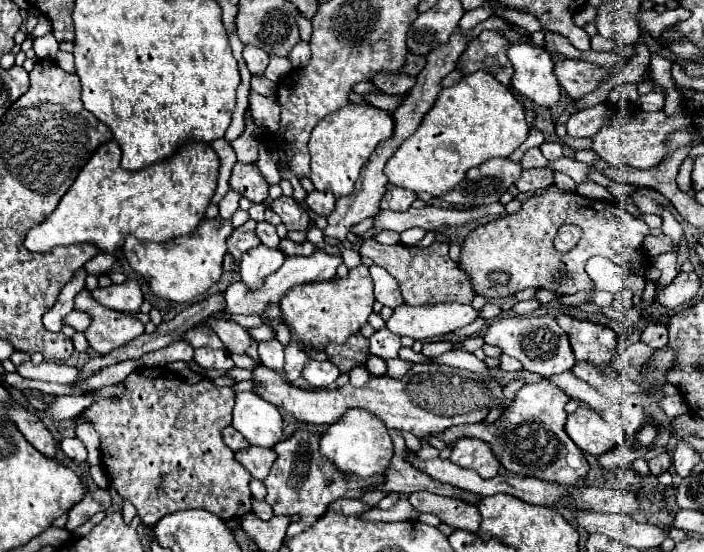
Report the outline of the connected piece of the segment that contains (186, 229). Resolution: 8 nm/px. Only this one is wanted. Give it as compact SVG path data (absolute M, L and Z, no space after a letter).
M108 141L102 145L100 151L96 151L90 157L88 165L84 165L84 169L76 177L74 185L66 191L54 213L26 233L24 247L32 253L48 253L54 247L88 243L102 253L118 257L124 245L124 237L128 235L136 237L138 241L154 241L154 243L166 243L174 237L188 235L206 215L206 207L210 205L210 199L216 191L218 167L220 167L218 155L212 151L210 145L192 143L188 147L184 145L184 149L180 149L180 153L176 153L172 159L156 163L148 169L124 171L120 167L120 147L116 145L116 141Z

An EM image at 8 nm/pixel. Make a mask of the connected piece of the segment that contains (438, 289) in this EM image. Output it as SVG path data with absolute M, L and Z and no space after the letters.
M366 239L360 247L362 257L370 257L374 265L384 267L400 285L402 297L408 305L424 305L424 303L472 303L474 289L466 271L462 271L450 257L446 243L432 243L430 247L406 247L402 243L382 245L374 239Z

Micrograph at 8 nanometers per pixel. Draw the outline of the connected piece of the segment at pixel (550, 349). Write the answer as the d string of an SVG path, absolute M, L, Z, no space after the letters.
M502 317L496 319L486 335L484 341L488 345L498 345L504 353L516 357L524 369L542 373L542 375L554 375L554 373L564 373L574 367L574 353L570 349L568 335L558 327L556 319L552 317Z

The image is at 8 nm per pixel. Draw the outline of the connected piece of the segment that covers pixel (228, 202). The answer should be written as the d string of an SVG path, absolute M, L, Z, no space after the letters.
M228 191L228 195L220 201L220 217L222 219L230 219L232 215L234 215L234 211L238 209L238 201L240 201L240 197L242 195L238 195L238 193L234 193L234 191Z

